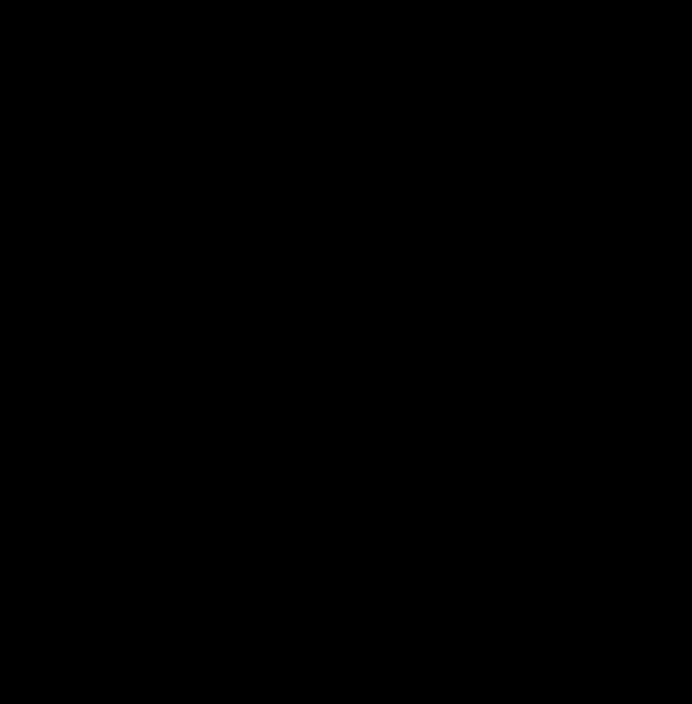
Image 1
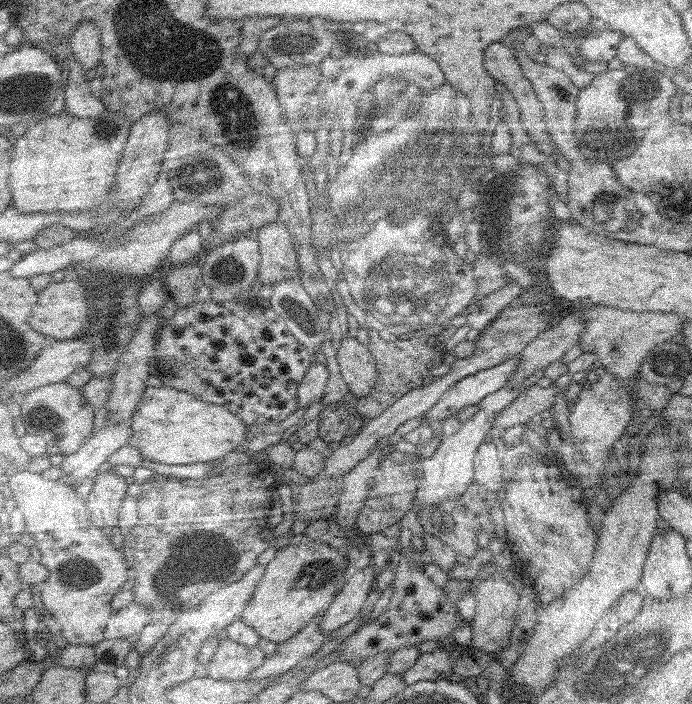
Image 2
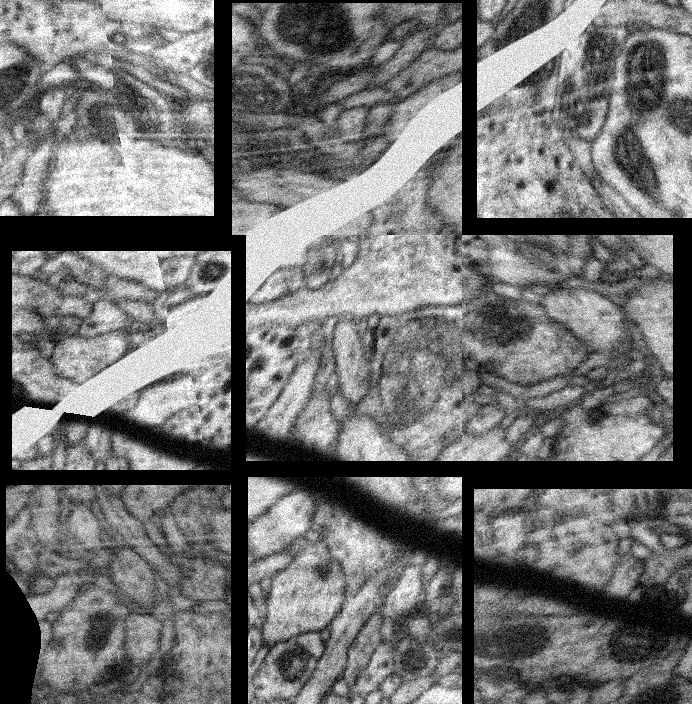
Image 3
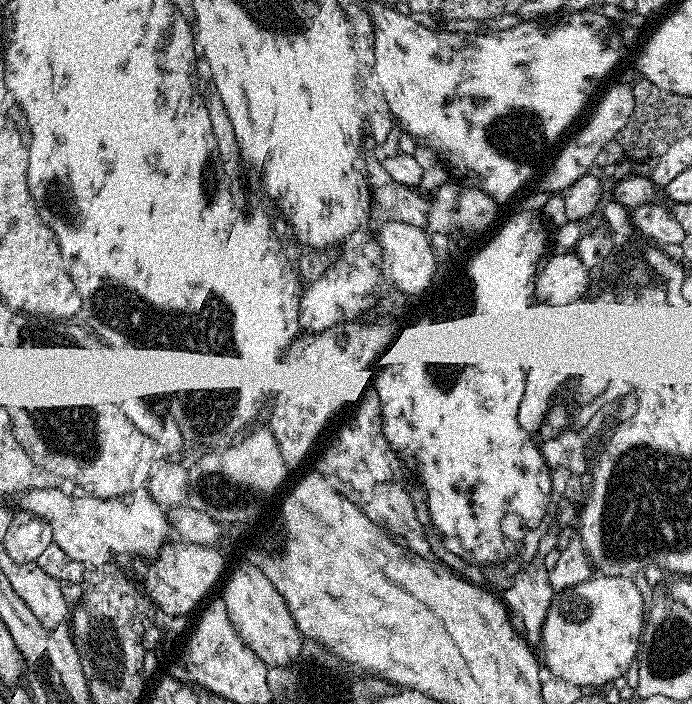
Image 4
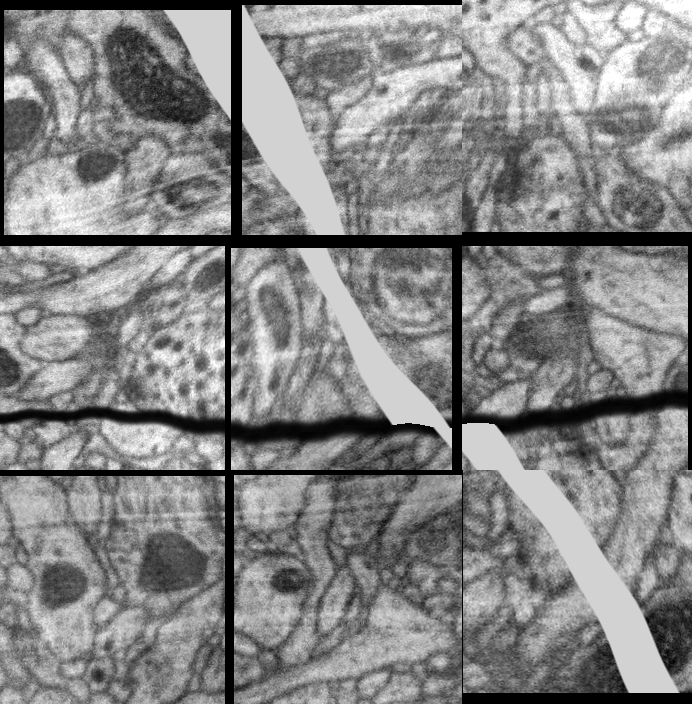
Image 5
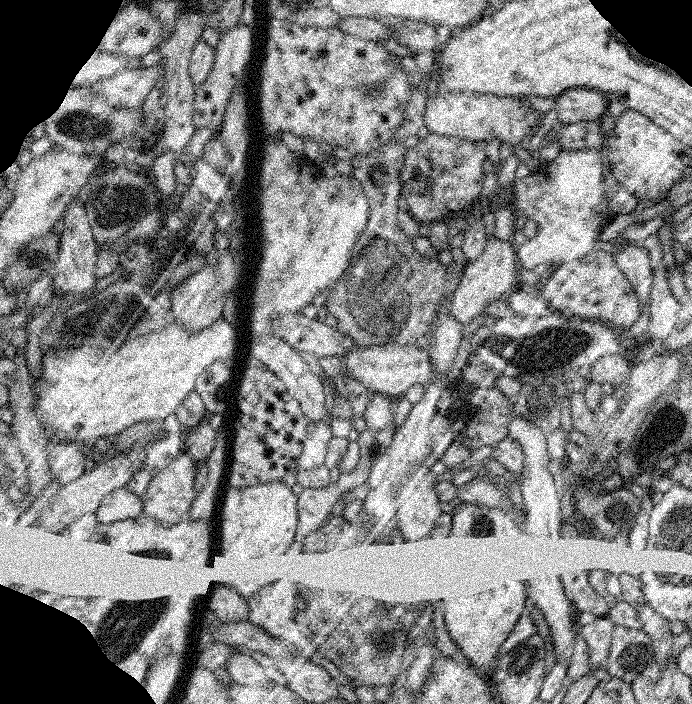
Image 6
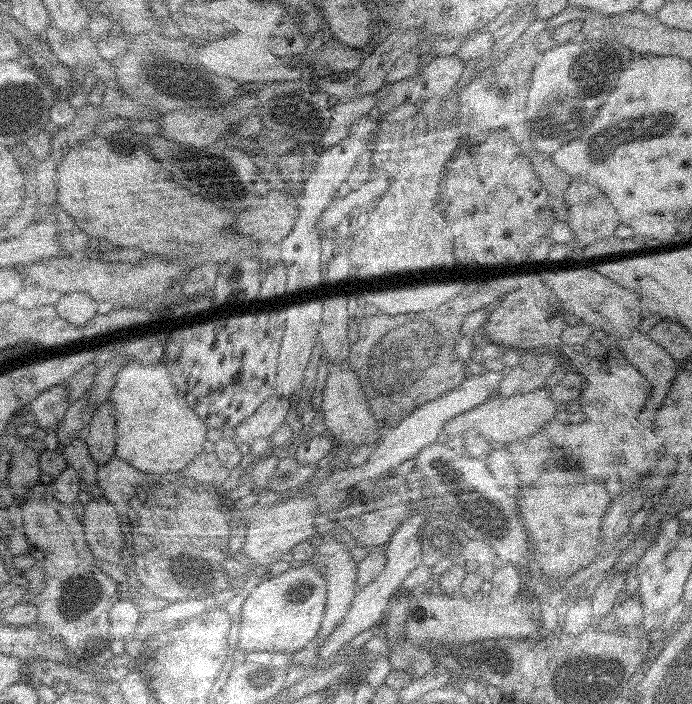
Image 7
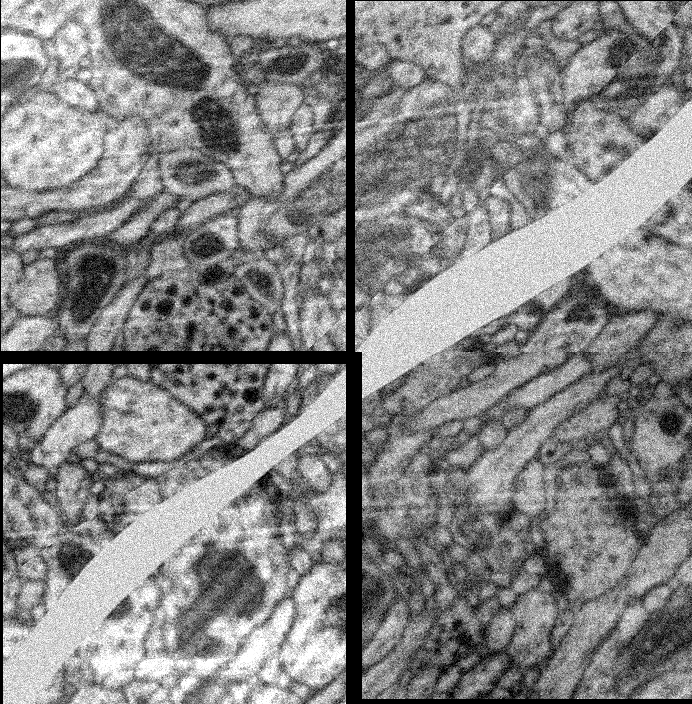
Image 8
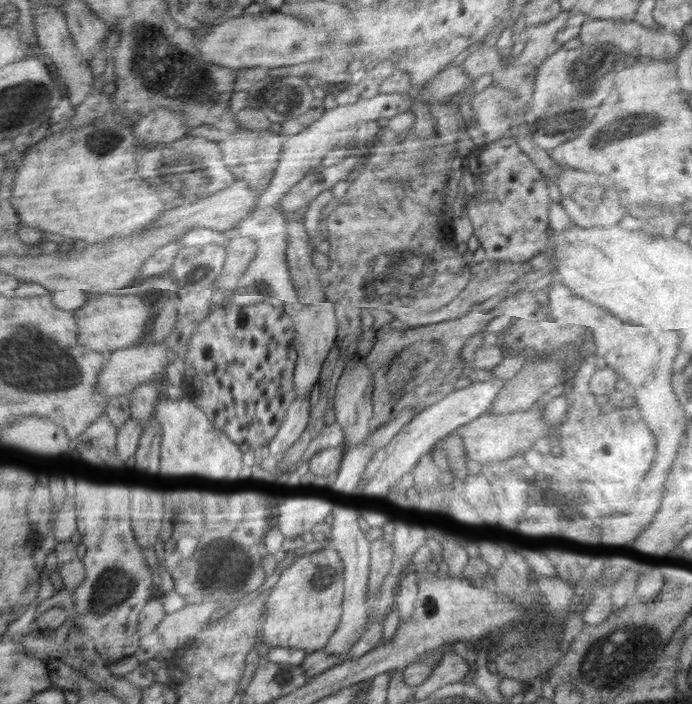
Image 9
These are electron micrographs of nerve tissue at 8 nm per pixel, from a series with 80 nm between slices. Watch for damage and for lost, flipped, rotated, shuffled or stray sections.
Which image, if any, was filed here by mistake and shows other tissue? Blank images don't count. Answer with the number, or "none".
4

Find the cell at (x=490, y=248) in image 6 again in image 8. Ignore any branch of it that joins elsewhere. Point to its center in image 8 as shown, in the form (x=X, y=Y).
(x=601, y=414)

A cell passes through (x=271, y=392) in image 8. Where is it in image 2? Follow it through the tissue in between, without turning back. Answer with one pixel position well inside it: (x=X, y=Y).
(x=312, y=389)

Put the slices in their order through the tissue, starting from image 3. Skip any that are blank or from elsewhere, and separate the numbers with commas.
3, 6, 7, 9, 5, 2, 8

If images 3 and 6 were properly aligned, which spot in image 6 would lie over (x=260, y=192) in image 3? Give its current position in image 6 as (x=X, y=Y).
(x=208, y=303)

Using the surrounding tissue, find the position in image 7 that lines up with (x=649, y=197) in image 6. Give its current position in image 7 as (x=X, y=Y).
(x=687, y=489)

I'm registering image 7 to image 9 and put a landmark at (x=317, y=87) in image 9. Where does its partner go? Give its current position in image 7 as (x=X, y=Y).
(x=318, y=78)

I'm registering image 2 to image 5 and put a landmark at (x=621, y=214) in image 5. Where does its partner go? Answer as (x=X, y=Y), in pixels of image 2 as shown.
(x=600, y=223)

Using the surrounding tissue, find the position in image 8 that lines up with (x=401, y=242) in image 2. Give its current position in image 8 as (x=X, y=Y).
(x=392, y=205)

